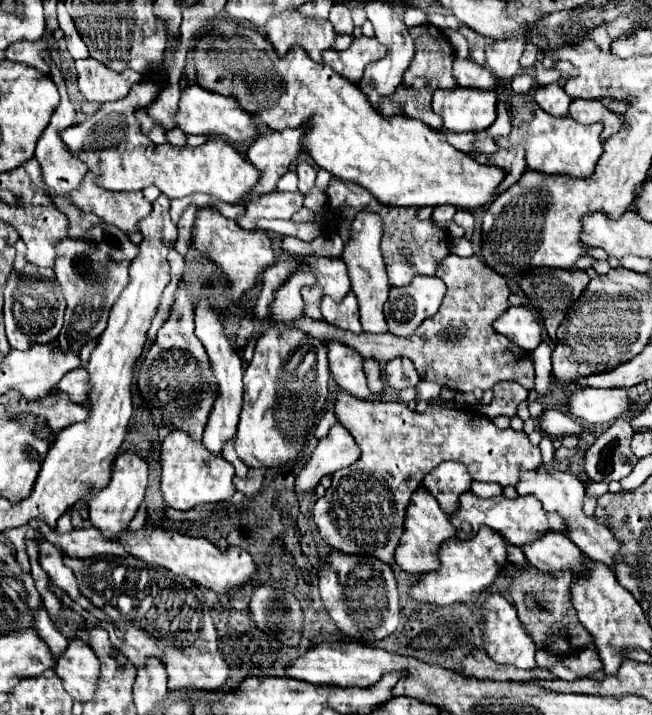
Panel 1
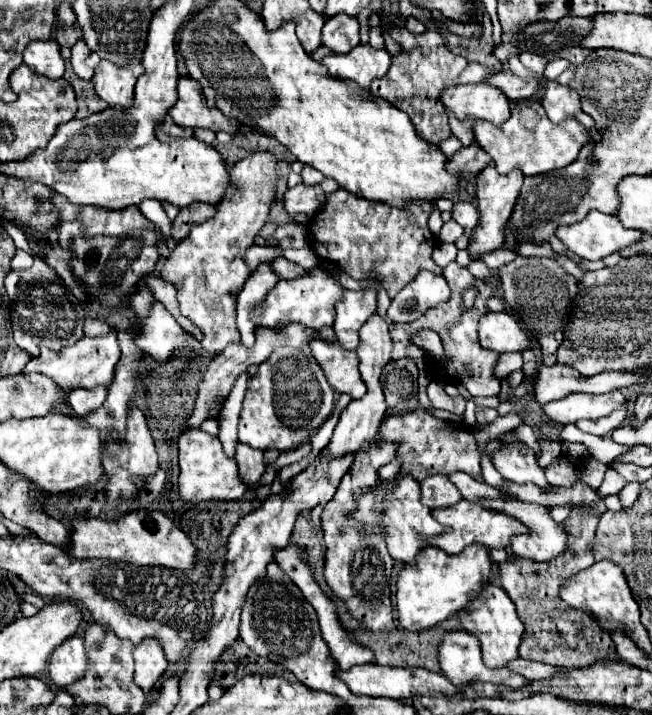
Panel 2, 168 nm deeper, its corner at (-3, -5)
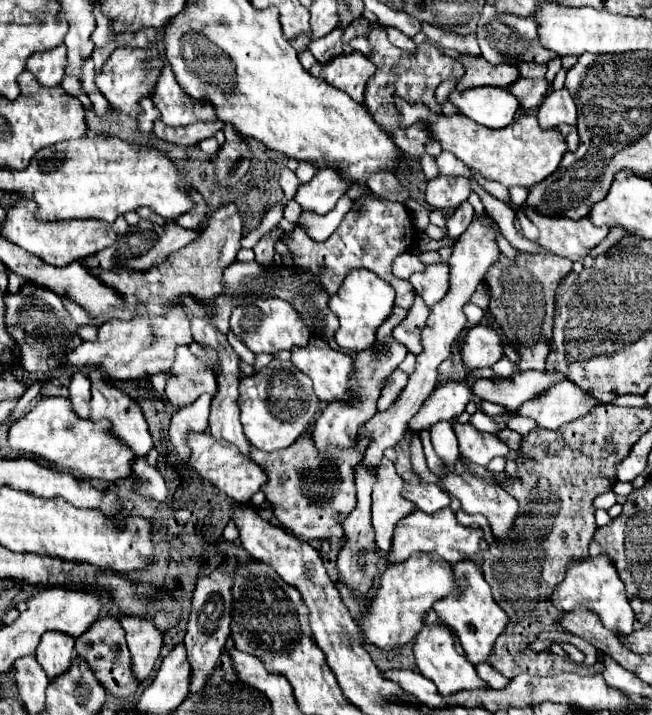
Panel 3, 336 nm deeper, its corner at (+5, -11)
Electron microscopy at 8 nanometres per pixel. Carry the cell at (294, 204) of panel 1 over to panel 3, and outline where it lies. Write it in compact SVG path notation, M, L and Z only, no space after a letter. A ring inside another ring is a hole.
M321 169L307 185L297 189L295 201L299 203L301 211L327 215L347 189L349 181L345 181L337 169Z

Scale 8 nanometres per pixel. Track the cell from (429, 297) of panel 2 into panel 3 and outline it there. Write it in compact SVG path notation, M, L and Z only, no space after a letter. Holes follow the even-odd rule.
M427 265L425 271L413 273L409 277L411 285L421 295L421 299L425 301L427 307L433 307L435 303L439 303L445 297L447 289L449 289L447 279L449 279L449 267L447 265Z

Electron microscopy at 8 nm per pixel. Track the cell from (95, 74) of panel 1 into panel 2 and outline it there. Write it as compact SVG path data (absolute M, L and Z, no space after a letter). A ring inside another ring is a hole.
M138 59L125 67L117 67L111 61L101 61L95 69L93 85L105 103L127 107L133 105L133 83L143 72L144 68Z

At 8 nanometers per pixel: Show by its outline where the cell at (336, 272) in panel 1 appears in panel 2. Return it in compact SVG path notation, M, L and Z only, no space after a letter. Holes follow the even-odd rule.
M313 269L311 275L301 277L301 279L281 279L275 289L271 289L271 293L267 293L267 297L255 307L253 311L253 325L259 327L267 327L267 329L283 329L289 323L301 323L309 329L319 329L325 325L333 325L335 319L335 303L343 297L343 287L329 277L325 271L321 269Z

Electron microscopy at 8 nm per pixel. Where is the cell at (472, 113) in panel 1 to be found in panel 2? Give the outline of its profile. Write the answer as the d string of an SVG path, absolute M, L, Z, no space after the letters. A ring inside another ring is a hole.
M487 81L475 85L457 85L441 93L441 101L449 107L457 119L487 119L491 123L501 123L511 117L509 97L495 89Z

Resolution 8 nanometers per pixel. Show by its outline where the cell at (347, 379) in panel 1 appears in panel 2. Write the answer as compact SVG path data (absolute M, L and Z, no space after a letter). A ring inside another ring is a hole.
M317 339L311 341L309 347L319 367L323 369L329 385L337 393L347 393L353 399L359 399L365 395L367 389L359 375L359 357L355 351L347 351L339 345L327 345Z

